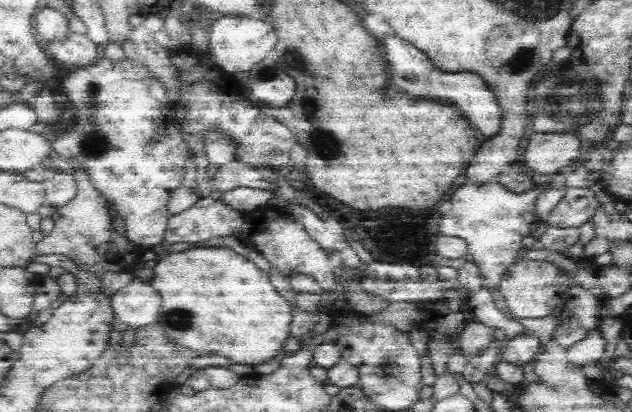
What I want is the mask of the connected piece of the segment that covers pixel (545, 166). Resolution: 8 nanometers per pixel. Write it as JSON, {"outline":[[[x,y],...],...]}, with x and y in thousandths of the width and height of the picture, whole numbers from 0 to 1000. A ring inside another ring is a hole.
{"outline":[[[854,323],[837,333],[826,381],[835,425],[873,425],[916,391],[922,367],[916,342],[902,325]]]}

